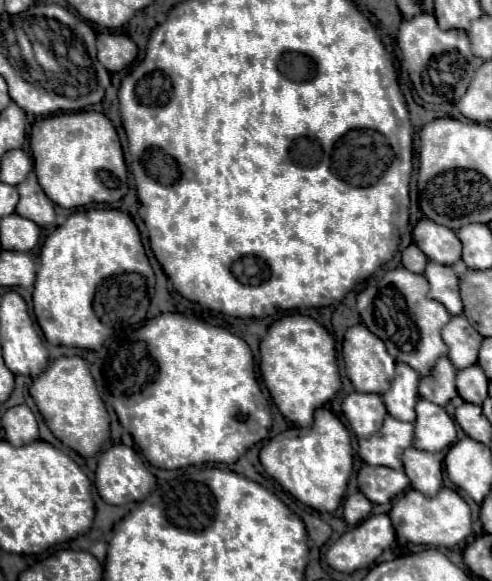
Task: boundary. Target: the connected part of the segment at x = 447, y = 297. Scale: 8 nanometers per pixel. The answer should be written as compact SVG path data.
M430 260L424 276L428 278L428 284L430 284L428 296L432 300L438 300L440 304L444 304L452 316L462 314L462 300L460 300L460 292L458 292L458 276L454 274L452 266L442 266L442 264L436 264Z

